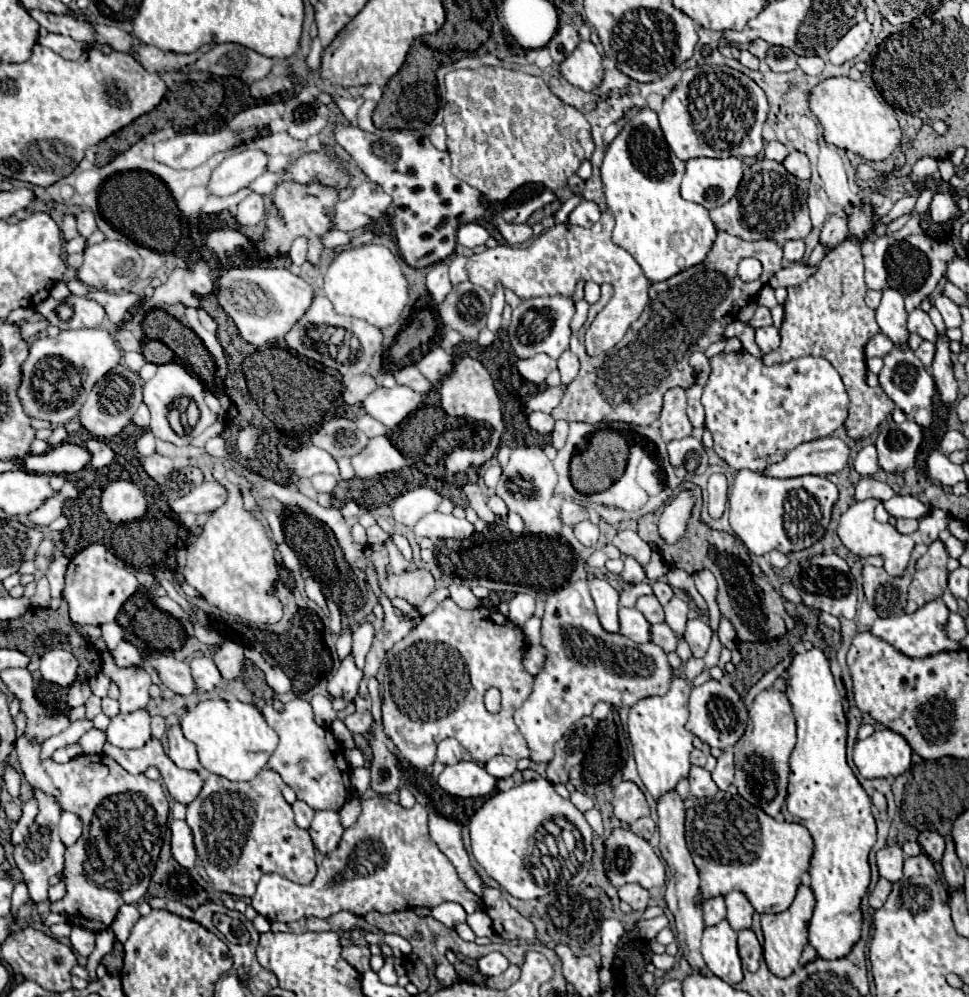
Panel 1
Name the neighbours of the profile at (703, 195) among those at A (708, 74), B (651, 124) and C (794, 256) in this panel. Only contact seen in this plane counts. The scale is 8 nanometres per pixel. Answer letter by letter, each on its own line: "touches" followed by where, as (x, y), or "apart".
A: touches (715, 157)
B: touches (683, 197)
C: apart

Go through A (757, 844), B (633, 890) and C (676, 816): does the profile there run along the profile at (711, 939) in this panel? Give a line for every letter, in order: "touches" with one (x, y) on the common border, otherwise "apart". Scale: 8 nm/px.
A: apart
B: apart
C: touches (700, 948)

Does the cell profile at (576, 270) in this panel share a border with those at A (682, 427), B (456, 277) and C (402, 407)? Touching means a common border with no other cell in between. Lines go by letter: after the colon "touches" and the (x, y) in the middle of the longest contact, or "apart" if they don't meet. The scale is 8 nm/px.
A: apart
B: touches (466, 268)
C: apart

